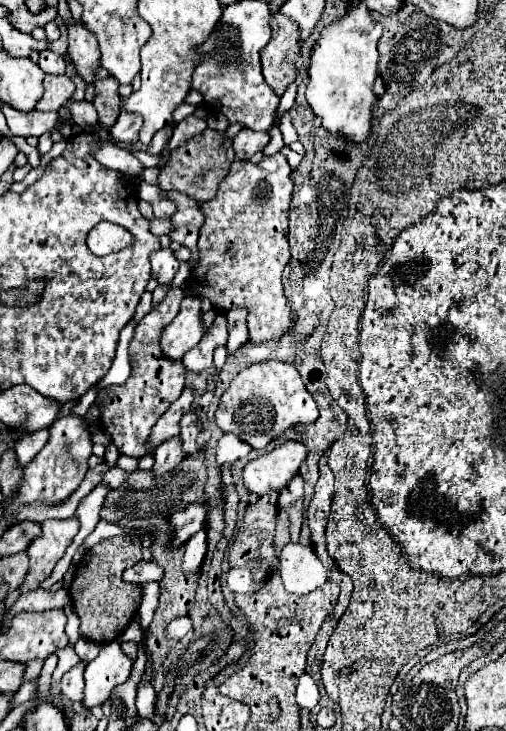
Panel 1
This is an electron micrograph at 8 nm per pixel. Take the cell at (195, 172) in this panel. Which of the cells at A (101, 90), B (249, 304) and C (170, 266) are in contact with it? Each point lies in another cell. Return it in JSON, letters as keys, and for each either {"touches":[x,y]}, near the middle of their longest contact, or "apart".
{"A":"apart","B":{"touches":[219,184]},"C":"apart"}

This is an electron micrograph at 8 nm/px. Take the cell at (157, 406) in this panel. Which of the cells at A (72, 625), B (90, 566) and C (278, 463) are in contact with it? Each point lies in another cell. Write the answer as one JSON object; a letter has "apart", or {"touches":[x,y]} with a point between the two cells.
{"A":"apart","B":"apart","C":"apart"}

